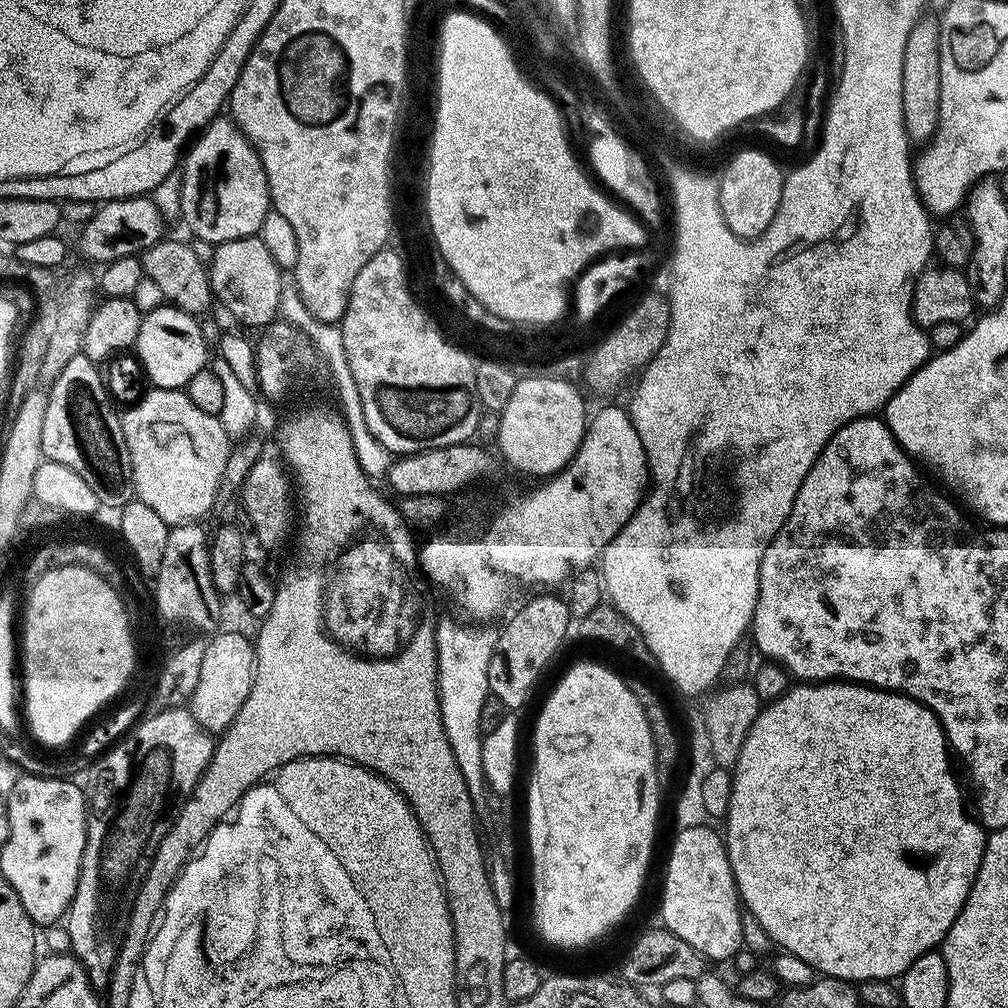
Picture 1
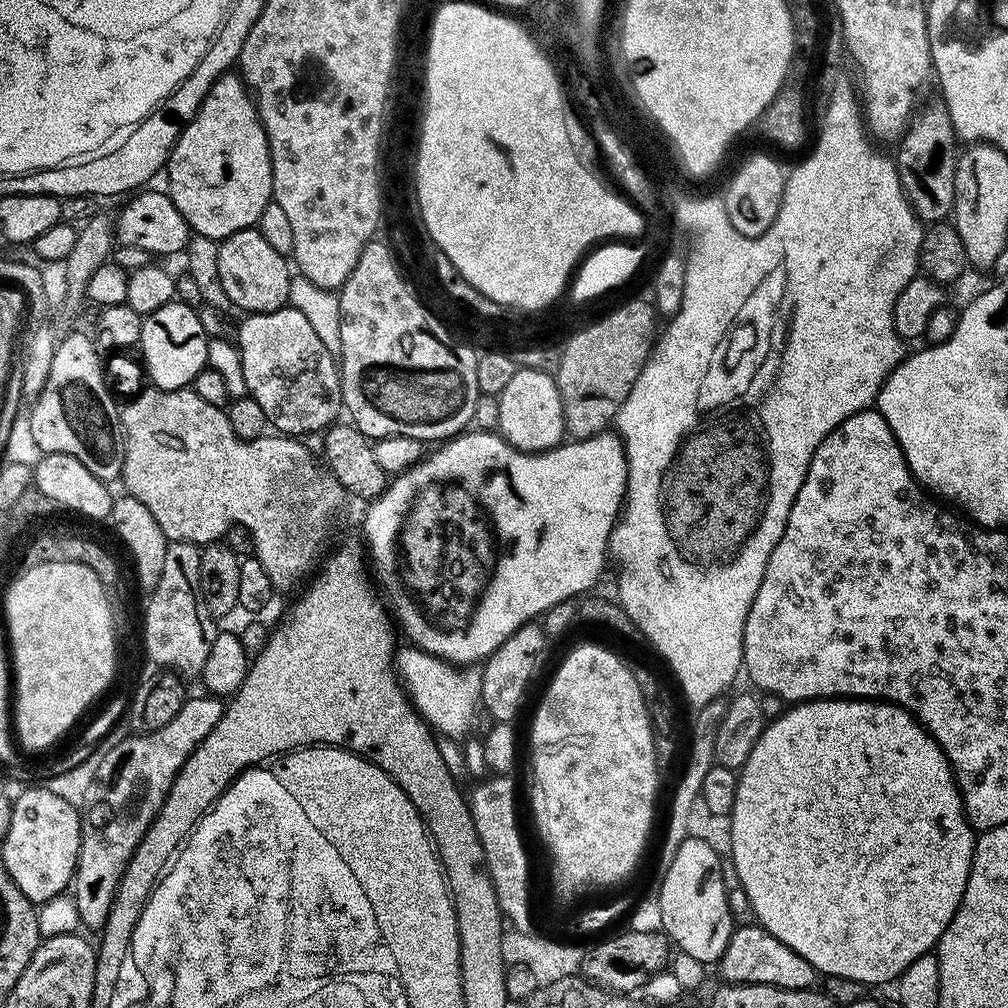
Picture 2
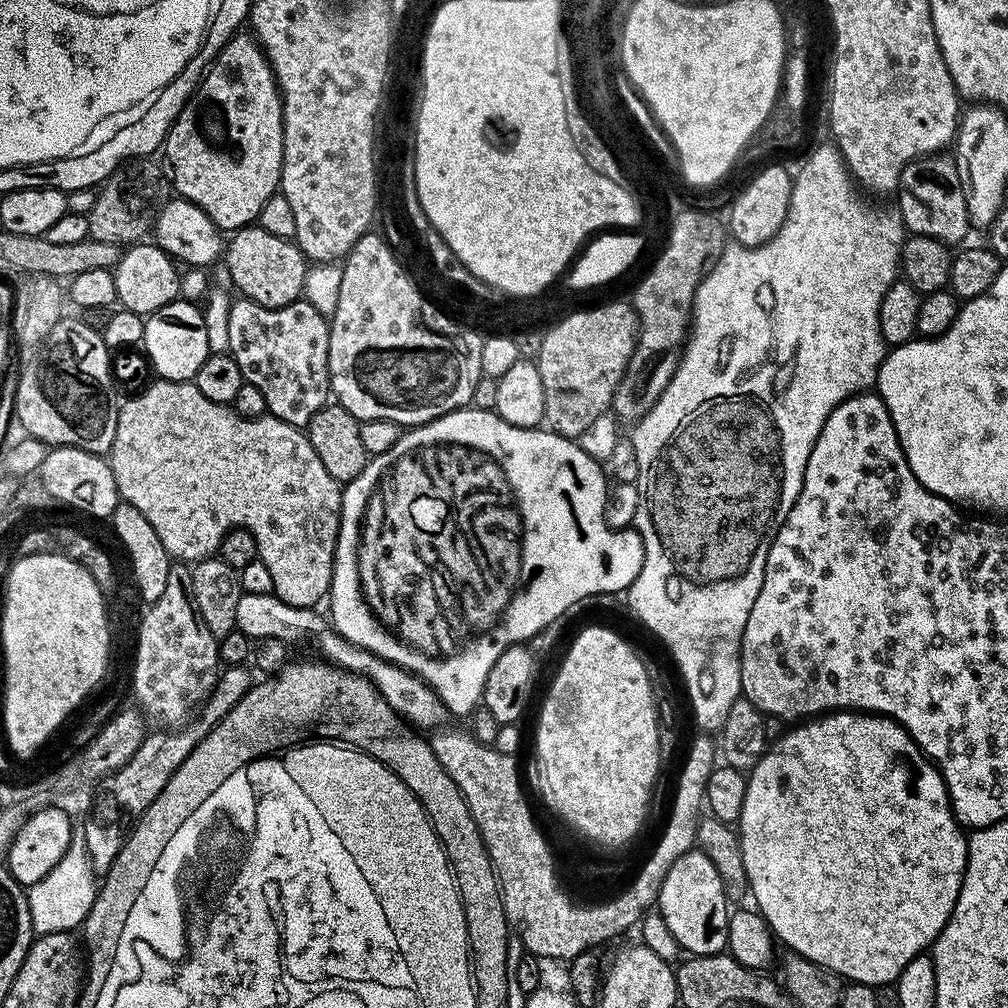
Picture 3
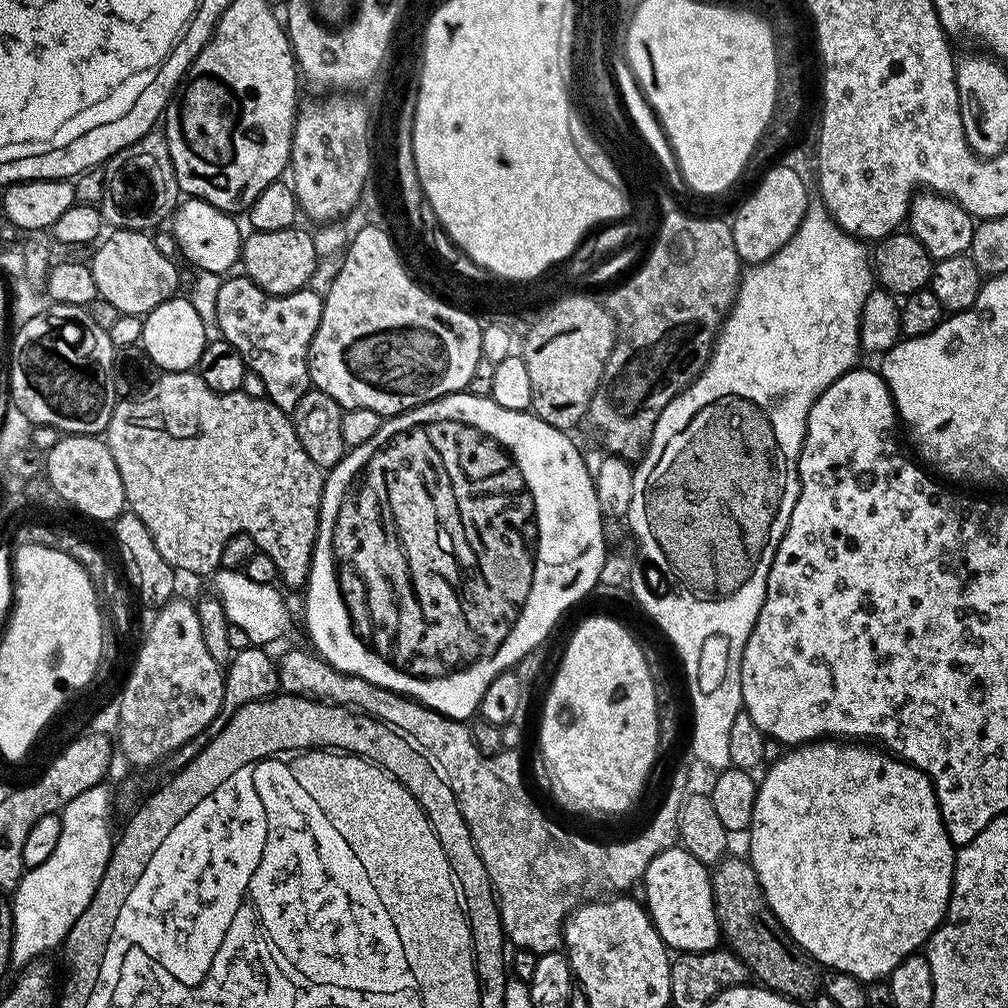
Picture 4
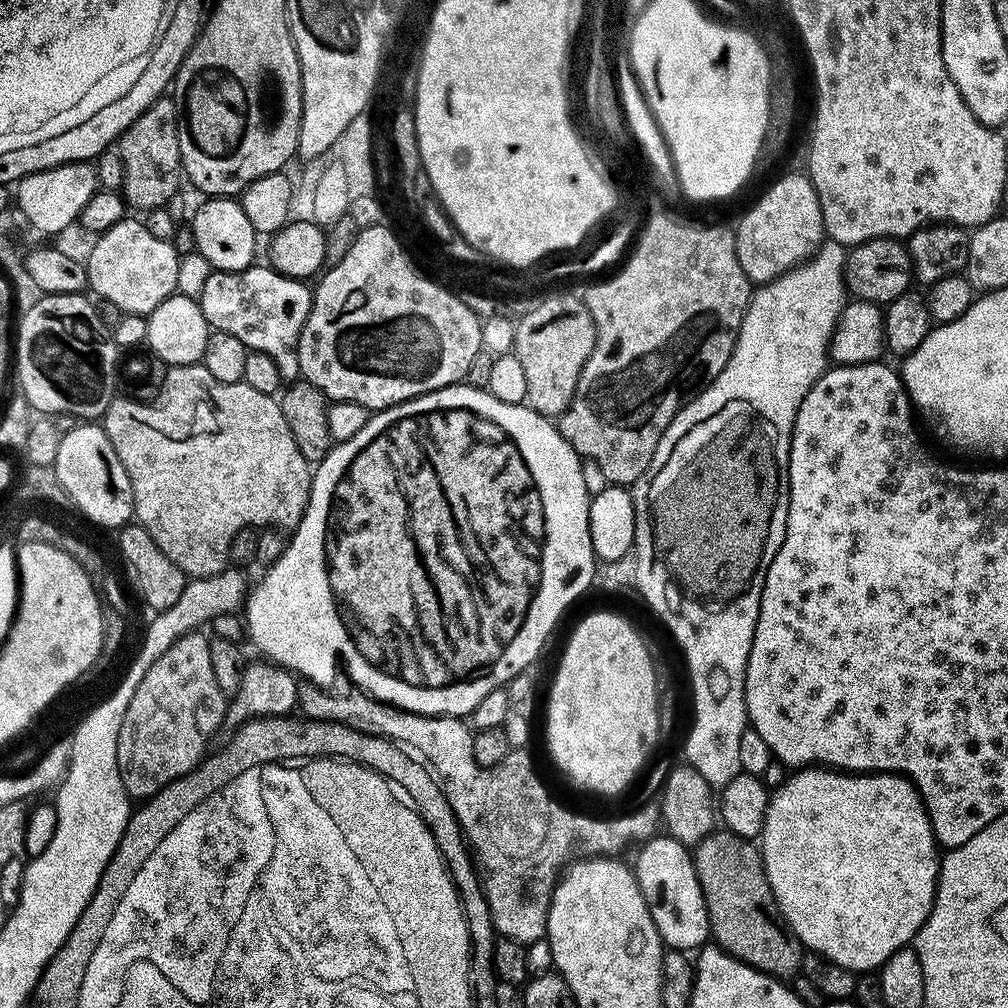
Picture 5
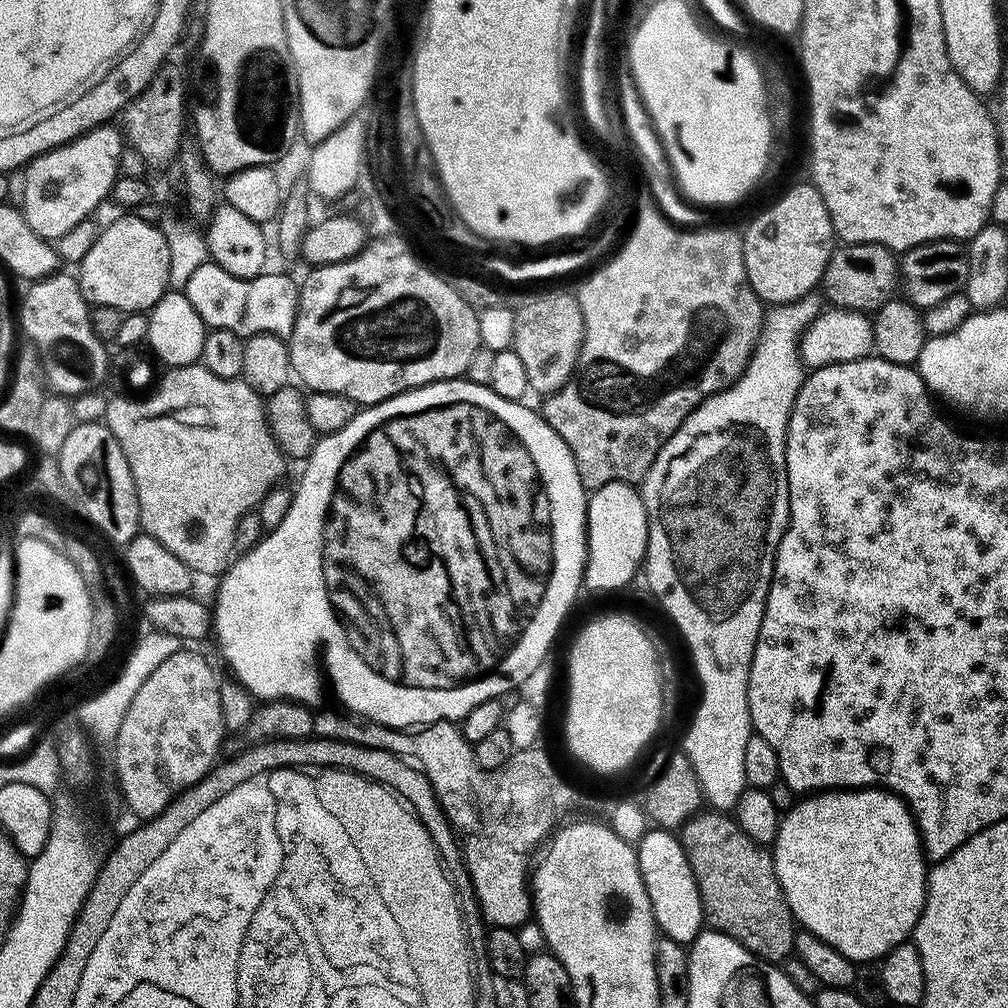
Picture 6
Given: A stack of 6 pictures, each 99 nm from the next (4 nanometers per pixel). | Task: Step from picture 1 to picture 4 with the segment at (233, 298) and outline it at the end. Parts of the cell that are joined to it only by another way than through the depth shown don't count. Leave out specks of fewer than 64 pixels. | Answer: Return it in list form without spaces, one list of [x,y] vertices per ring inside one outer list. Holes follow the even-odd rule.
[[[293,226],[286,230],[270,230],[269,232],[249,231],[240,245],[239,263],[243,275],[250,277],[260,291],[270,296],[285,296],[297,292],[300,288],[309,287],[312,275],[316,272],[318,257],[315,254],[313,233],[301,226]]]

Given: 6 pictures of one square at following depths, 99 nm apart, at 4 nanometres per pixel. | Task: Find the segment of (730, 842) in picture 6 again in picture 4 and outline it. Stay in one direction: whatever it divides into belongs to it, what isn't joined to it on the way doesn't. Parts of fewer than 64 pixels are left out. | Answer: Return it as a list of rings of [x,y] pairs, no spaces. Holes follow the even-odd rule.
[[[731,856],[721,860],[710,872],[712,897],[720,923],[721,937],[763,987],[789,996],[791,1000],[807,1002],[815,992],[821,991],[821,969],[813,963],[807,952],[796,945],[794,938],[790,938],[776,920],[766,902],[764,892],[760,889],[751,863],[747,859],[739,860],[738,857]]]

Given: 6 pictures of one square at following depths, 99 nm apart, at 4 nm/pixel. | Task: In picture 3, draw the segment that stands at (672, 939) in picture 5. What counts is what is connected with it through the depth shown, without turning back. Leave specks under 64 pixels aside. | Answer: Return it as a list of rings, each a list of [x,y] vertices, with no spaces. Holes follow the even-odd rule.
[[[693,850],[682,854],[682,858],[670,866],[662,881],[658,912],[659,908],[669,934],[685,948],[685,953],[709,956],[727,949],[730,901],[724,892],[724,883],[718,870],[714,870],[714,862],[710,862],[706,854]]]

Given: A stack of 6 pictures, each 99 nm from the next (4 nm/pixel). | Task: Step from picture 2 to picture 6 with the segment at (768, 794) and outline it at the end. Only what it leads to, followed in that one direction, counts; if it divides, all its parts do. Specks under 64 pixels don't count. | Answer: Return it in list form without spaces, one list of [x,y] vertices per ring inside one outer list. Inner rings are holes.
[[[846,788],[805,795],[797,799],[796,805],[789,812],[781,815],[776,843],[771,845],[770,851],[776,867],[776,877],[792,911],[793,920],[803,931],[822,938],[822,942],[830,942],[830,946],[834,946],[838,954],[846,954],[846,958],[857,962],[876,962],[890,950],[894,950],[894,946],[905,943],[911,937],[924,909],[930,868],[926,863],[924,846],[920,842],[920,831],[916,829],[916,819],[895,792],[889,792],[886,788]]]

